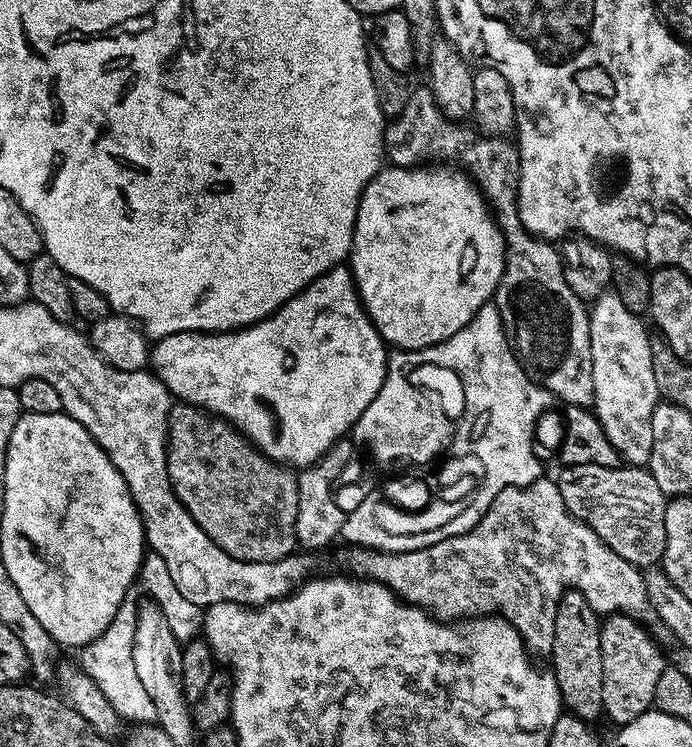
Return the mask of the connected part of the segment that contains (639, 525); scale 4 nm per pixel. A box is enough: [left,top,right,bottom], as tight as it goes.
[558,464,666,570]

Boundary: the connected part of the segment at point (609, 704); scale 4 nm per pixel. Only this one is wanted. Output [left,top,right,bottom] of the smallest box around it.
[600,614,666,726]

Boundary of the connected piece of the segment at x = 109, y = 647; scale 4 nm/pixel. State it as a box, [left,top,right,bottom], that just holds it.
[79,598,156,722]

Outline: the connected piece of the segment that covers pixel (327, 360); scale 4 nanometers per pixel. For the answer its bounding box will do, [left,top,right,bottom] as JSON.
[150,266,389,470]

